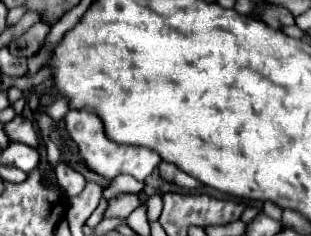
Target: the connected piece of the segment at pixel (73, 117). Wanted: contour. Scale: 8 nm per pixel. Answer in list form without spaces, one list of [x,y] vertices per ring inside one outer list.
[[[70,110],[66,114],[66,130],[70,134],[70,138],[76,142],[76,146],[80,148],[80,156],[86,162],[86,166],[94,172],[98,172],[100,176],[114,180],[120,174],[130,174],[134,176],[138,182],[144,182],[146,176],[152,174],[152,170],[160,164],[160,156],[148,148],[138,148],[138,146],[122,146],[116,144],[112,140],[106,138],[104,134],[104,126],[100,122],[100,118],[94,112],[88,110]]]

